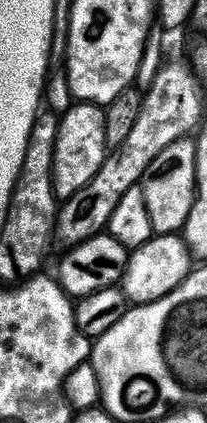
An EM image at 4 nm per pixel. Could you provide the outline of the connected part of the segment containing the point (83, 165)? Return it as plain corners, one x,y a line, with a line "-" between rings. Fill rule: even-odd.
90,102
71,105
68,113
61,115
54,153
54,195
60,200
76,196
100,172
108,147
106,144
106,112
103,107

